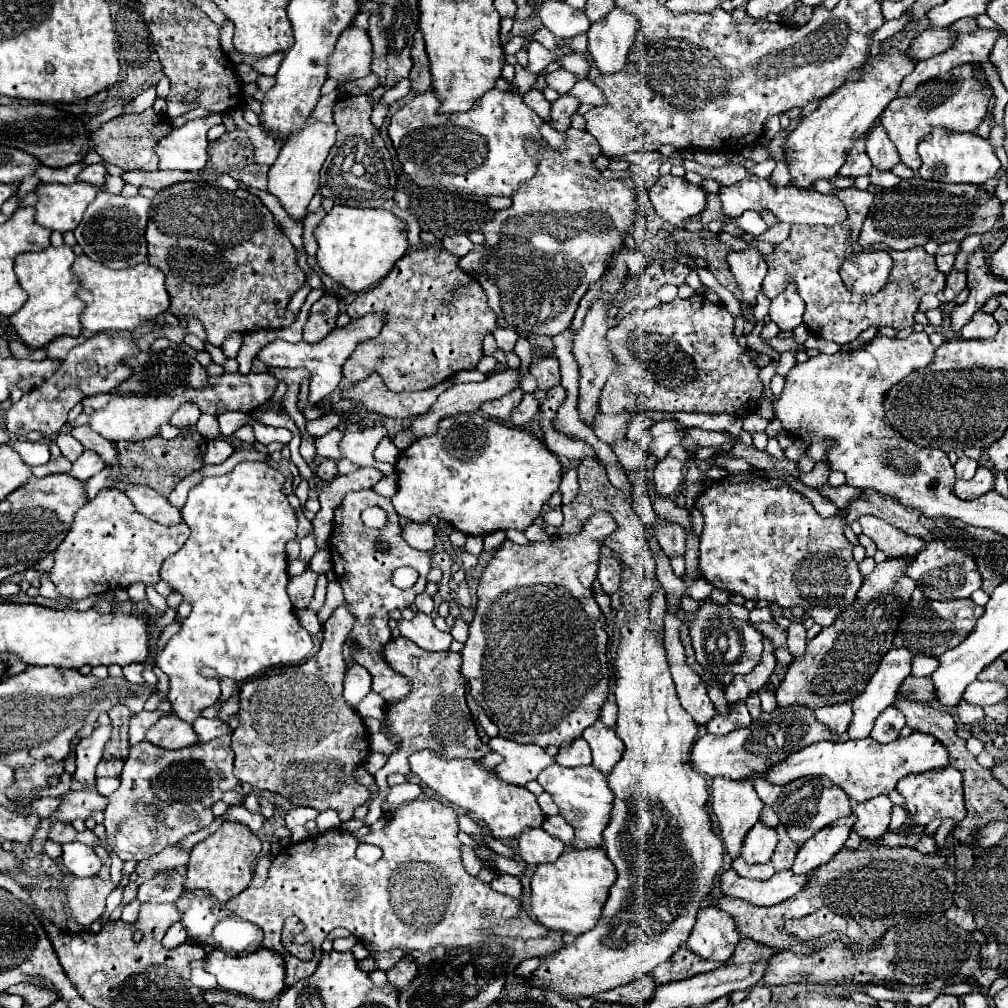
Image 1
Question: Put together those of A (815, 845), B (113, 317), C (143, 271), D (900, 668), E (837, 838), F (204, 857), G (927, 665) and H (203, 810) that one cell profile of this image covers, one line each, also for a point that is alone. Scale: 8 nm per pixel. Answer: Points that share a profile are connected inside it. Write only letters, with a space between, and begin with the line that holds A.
A E
B C
D
F
G
H

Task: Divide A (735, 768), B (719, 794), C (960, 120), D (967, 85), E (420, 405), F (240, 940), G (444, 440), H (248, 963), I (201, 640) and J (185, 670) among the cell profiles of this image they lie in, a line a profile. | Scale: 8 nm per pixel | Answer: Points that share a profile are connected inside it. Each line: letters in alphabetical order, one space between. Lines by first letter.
A
B
C D
E
F
G
H
I J

